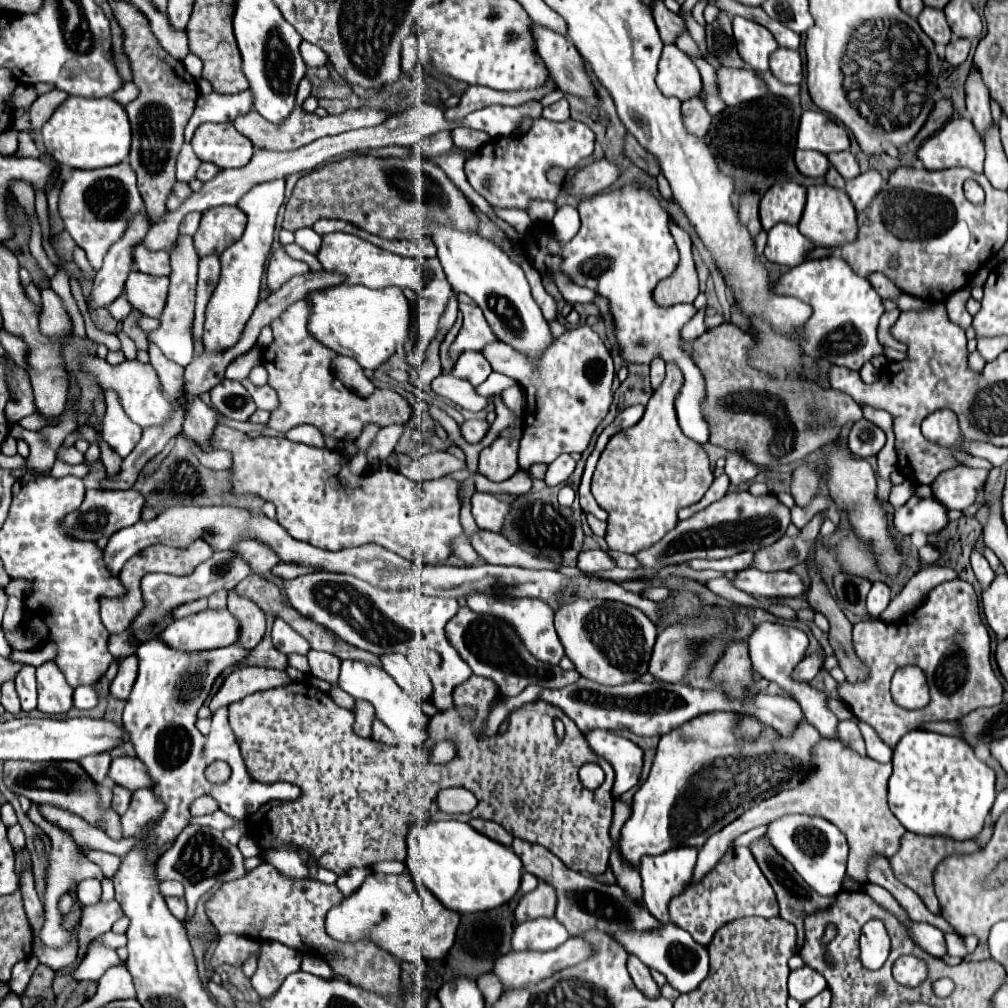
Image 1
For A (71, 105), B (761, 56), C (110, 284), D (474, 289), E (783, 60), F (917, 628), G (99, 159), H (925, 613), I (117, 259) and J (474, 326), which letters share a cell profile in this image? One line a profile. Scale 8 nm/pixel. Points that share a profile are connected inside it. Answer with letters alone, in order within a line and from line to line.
A G
B
C I
D
E
F H
J

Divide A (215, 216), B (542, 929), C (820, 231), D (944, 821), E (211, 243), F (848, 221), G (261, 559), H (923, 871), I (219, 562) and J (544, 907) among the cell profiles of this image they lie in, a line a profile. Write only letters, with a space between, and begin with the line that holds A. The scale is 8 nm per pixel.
A E
B
C F
D
G
H
I
J

